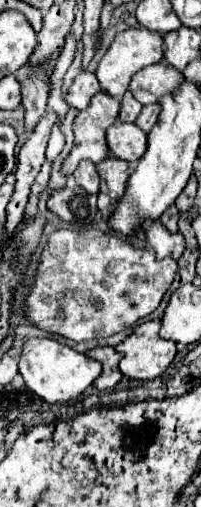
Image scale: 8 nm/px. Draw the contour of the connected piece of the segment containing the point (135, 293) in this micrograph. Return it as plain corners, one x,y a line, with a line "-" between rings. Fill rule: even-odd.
97,229
51,233
31,293
27,317
33,325
73,341
109,337
153,313
171,287
179,265
173,257
157,259
153,249
137,249
113,233

